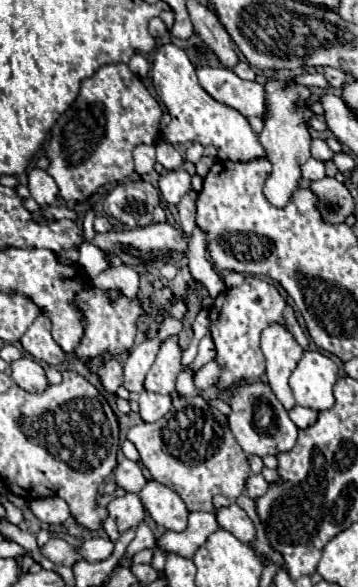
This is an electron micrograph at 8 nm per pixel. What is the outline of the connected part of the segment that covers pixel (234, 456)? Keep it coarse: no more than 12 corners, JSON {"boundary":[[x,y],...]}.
{"boundary":[[201,396],[127,438],[189,512],[251,474],[227,416]]}

